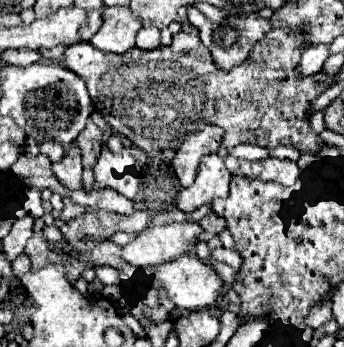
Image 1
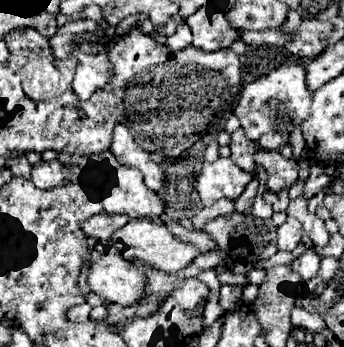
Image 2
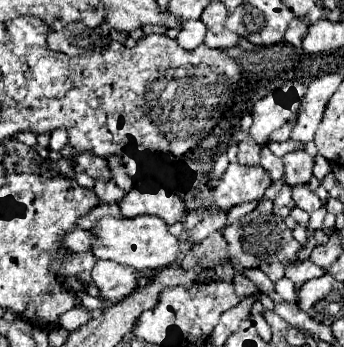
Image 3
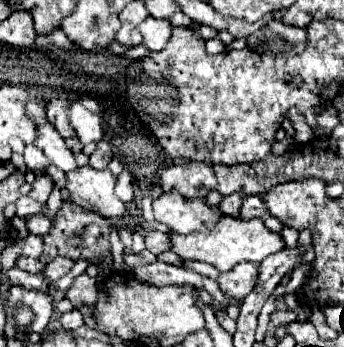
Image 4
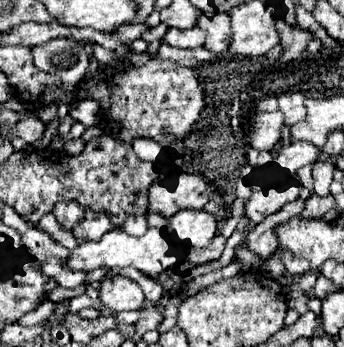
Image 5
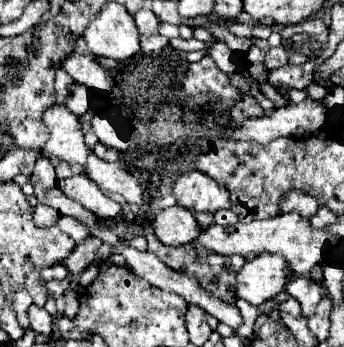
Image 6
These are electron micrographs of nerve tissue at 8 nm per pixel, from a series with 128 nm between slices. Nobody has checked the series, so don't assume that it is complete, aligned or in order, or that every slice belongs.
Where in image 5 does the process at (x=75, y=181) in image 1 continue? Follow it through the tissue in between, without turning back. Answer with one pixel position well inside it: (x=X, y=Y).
(x=335, y=145)

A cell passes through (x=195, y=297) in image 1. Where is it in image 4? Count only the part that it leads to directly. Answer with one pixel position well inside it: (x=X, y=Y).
(x=236, y=283)

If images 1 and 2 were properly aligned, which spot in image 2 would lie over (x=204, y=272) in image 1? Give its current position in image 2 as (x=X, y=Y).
(x=130, y=275)

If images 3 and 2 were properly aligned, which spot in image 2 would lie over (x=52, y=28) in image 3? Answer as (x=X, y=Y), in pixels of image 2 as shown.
(x=37, y=33)

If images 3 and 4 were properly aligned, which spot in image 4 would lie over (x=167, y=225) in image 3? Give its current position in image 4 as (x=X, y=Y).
(x=176, y=225)

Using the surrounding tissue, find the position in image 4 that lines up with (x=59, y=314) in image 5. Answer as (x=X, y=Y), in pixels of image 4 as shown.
(x=313, y=299)

